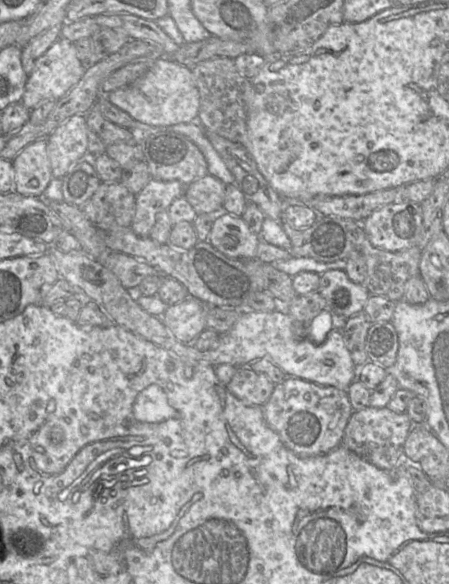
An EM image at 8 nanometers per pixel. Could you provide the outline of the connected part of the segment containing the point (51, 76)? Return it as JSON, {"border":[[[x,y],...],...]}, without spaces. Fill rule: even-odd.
{"border":[[[64,38],[58,39],[40,56],[25,84],[21,102],[29,110],[34,109],[45,100],[59,100],[73,88],[82,78],[86,68],[78,58],[74,44]]]}

